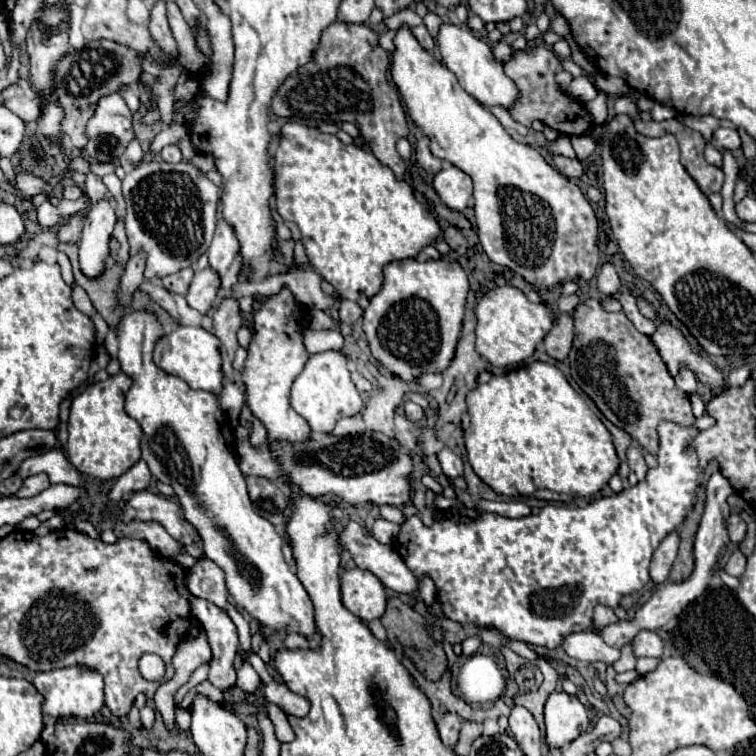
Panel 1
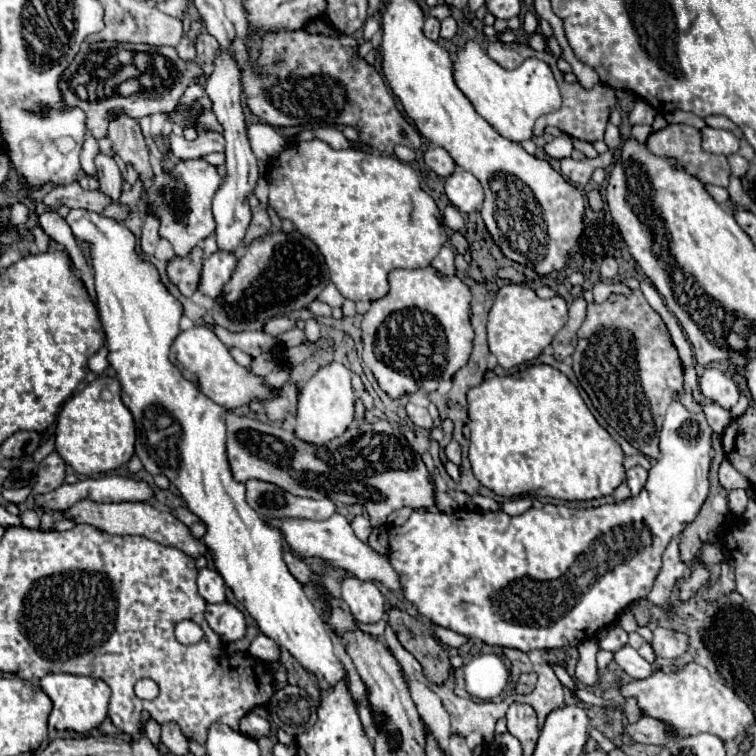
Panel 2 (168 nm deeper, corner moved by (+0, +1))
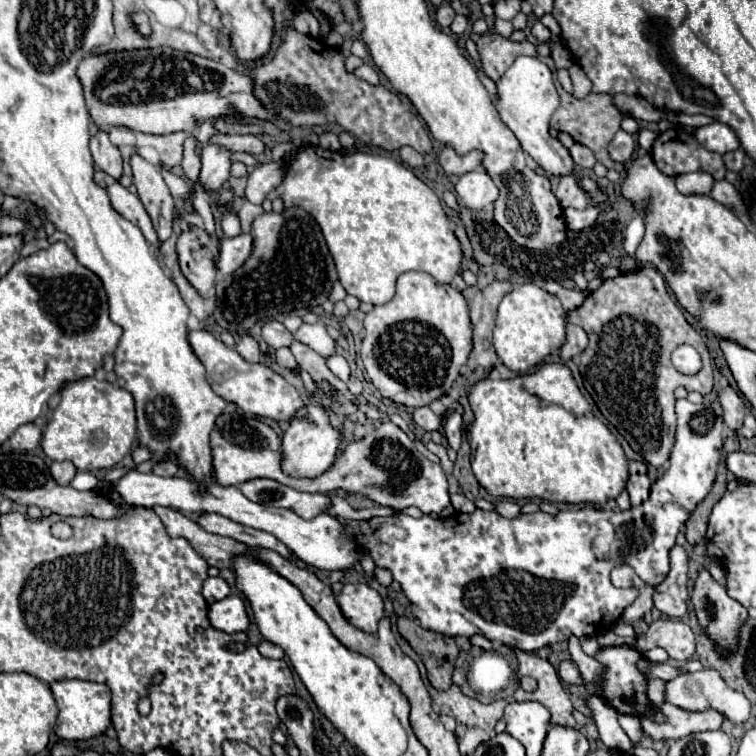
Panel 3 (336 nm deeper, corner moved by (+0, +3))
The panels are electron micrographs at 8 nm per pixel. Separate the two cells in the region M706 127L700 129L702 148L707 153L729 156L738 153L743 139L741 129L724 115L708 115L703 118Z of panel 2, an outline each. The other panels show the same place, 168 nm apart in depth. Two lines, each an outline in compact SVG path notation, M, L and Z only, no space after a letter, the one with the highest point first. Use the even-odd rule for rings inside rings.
M708 115L708 117L703 118L703 121L705 121L706 126L727 130L736 135L739 140L743 139L741 129L738 129L737 125L734 125L733 121L730 121L724 115Z
M706 126L700 129L702 148L707 153L729 156L738 153L740 141L733 133L723 129L713 129Z

